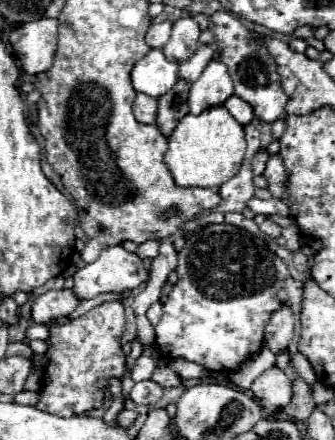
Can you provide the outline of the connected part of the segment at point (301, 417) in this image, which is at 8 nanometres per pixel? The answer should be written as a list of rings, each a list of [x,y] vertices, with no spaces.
[[[294,374],[294,382],[292,382],[292,400],[288,406],[284,406],[284,414],[298,420],[298,422],[306,422],[308,416],[314,410],[314,402],[312,402],[312,394],[310,394],[310,386],[300,378],[300,374]]]

